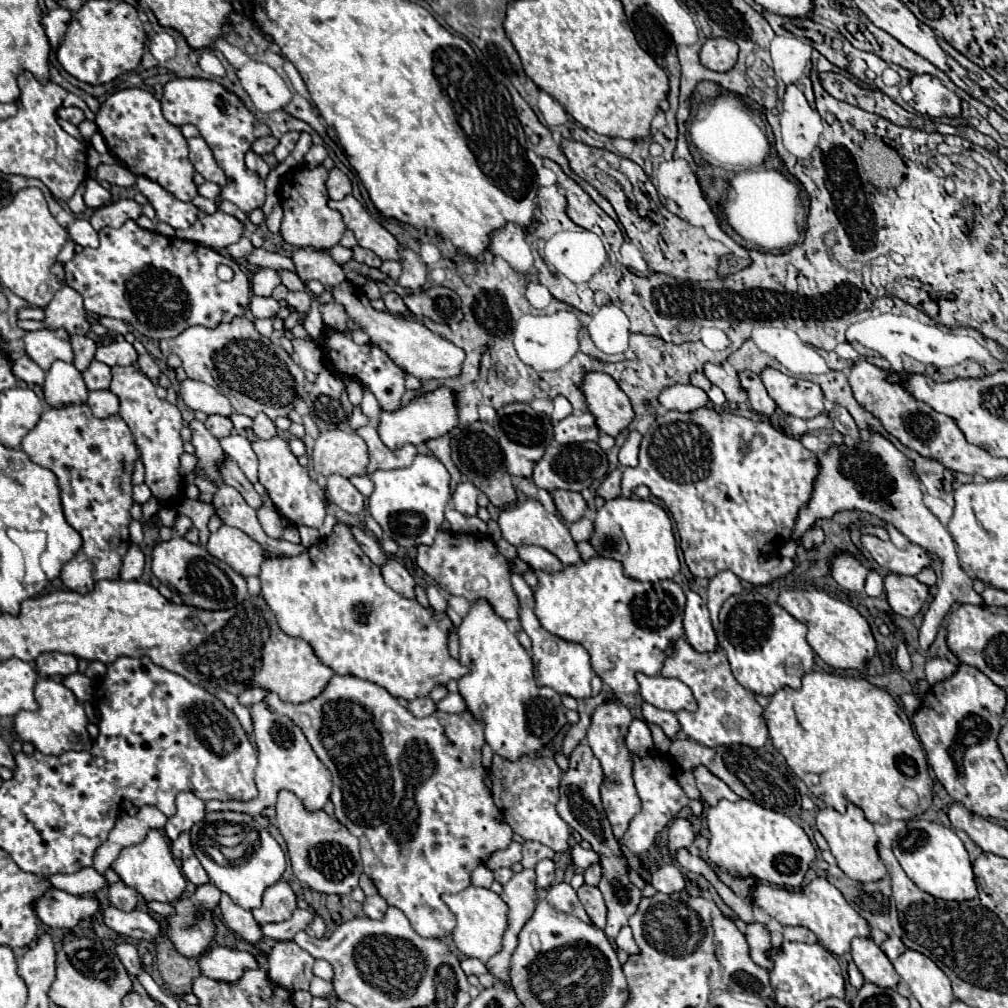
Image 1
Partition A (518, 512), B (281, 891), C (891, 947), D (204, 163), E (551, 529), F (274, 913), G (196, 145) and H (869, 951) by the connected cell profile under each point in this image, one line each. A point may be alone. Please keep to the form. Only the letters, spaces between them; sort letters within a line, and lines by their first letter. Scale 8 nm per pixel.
A E
B F
C
D G
H

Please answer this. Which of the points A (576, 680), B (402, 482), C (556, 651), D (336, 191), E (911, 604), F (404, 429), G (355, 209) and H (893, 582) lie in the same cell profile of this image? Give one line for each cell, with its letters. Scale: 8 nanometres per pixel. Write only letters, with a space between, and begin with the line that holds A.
A C
B
D
E H
F
G

